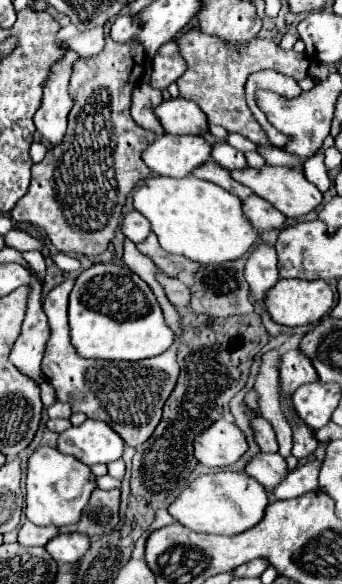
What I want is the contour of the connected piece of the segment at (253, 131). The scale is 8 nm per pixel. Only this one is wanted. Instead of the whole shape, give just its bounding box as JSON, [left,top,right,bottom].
[176,30,310,146]

